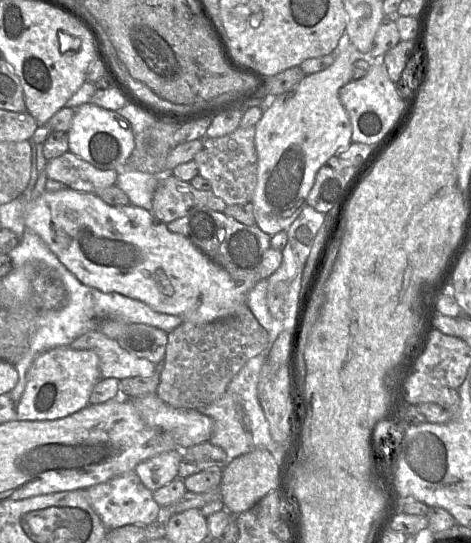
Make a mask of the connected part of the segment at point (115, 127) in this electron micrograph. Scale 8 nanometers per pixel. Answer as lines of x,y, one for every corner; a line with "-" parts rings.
93,103
76,108
68,134
69,151
99,169
114,169
118,173
135,148
135,134
129,122
117,111

